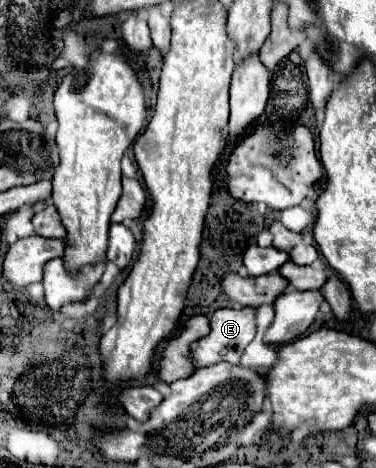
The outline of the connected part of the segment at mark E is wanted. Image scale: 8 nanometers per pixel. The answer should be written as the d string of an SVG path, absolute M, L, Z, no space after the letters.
M244 307L244 309L218 309L210 315L210 333L206 337L200 337L192 345L192 363L194 369L202 369L220 361L238 365L240 357L246 349L246 345L254 339L256 335L256 325L254 325L254 311Z

